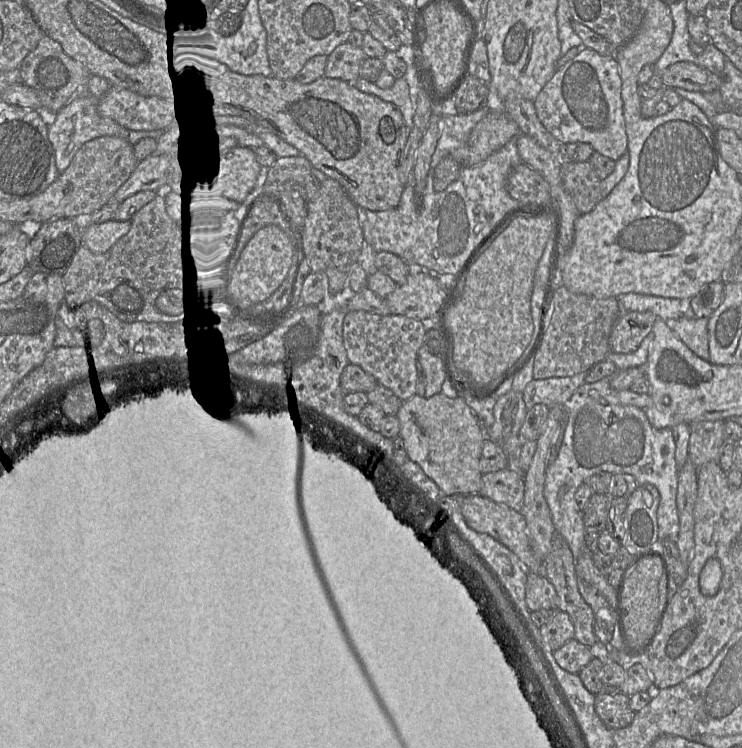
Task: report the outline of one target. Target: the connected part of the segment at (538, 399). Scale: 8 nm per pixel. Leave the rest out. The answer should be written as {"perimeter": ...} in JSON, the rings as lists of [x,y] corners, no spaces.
{"perimeter":[[[587,372],[571,377],[552,377],[531,380],[523,391],[523,400],[527,409],[536,404],[546,406],[564,405],[574,392],[585,383]]]}

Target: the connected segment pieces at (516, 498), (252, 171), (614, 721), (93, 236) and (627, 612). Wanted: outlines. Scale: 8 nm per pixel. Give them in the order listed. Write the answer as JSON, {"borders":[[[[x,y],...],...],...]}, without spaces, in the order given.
{"borders":[[[[508,468],[482,475],[479,494],[520,512],[524,500],[523,476]]],[[[236,146],[216,161],[210,185],[222,197],[245,202],[244,211],[250,208],[247,197],[255,188],[261,170],[252,148]]],[[[598,693],[595,696],[595,710],[602,722],[611,729],[621,729],[630,725],[635,713],[630,707],[630,696]]],[[[111,219],[100,224],[89,224],[84,228],[82,243],[94,253],[105,253],[131,228],[131,221]]],[[[658,557],[641,559],[625,578],[621,594],[621,608],[627,643],[638,647],[655,636],[666,609],[668,587]]]]}

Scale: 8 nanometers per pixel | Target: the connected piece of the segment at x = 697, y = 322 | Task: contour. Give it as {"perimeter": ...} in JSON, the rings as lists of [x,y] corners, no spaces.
{"perimeter":[[[685,316],[671,322],[671,327],[680,340],[698,357],[709,361],[709,333],[707,318]]]}

